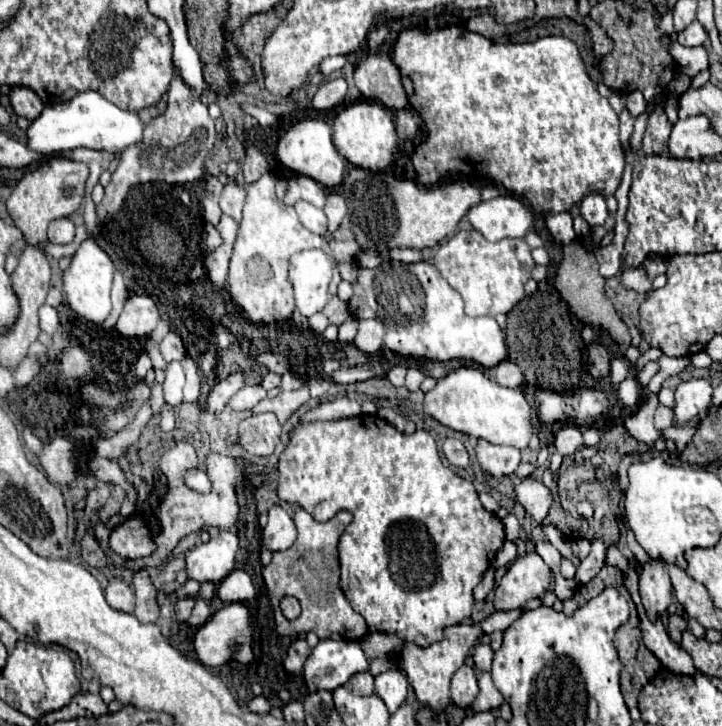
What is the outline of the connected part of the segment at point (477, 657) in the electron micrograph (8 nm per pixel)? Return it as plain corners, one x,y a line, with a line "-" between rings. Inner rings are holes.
479,644
473,652
473,660
475,660
475,666
481,672
489,672
491,670
491,660
493,660
493,650
487,644

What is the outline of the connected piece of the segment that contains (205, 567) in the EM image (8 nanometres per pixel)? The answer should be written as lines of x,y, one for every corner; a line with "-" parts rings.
221,530
209,542
195,546
187,554
187,574
199,582
221,582
235,566
239,538
231,530

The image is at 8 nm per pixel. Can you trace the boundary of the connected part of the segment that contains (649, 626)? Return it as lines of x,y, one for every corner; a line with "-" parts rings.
639,604
639,616
641,616
643,642
659,658
659,662
675,674
693,674
695,666
691,656
669,638
665,626
661,622
649,622
641,604

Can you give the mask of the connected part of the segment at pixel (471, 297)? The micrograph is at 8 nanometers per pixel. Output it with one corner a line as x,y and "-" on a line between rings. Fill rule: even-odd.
461,230
451,236
433,256
433,264
441,276
455,288
469,316
497,316
507,314
523,296
523,284
531,278
535,266
531,248
521,238
503,238
499,242
487,242
477,230

